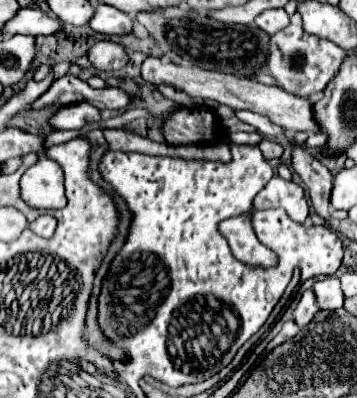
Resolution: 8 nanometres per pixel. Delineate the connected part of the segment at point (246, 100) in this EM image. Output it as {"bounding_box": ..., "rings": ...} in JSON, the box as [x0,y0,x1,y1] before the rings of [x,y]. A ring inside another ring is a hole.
{"bounding_box":[142,57,320,131],"rings":[[[148,57],[142,63],[142,79],[152,85],[172,85],[178,91],[188,93],[190,97],[200,97],[200,99],[212,99],[218,101],[220,105],[228,105],[234,111],[238,109],[248,109],[256,113],[264,113],[272,123],[284,127],[286,131],[320,131],[316,121],[312,121],[312,103],[310,99],[304,97],[292,97],[290,93],[284,93],[280,87],[270,87],[256,83],[246,77],[236,77],[220,71],[208,71],[202,67],[182,67],[174,63],[164,63],[158,57]]]}

